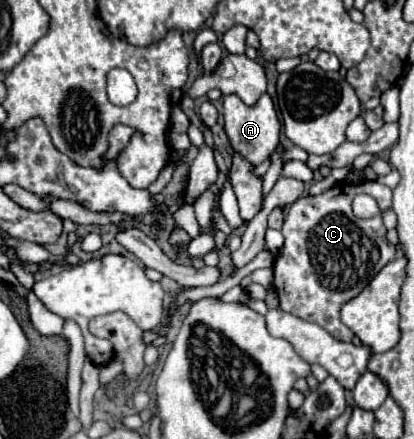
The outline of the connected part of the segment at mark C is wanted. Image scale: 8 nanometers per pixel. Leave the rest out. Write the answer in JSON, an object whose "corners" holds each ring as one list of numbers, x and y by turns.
{"corners":[[367,179,335,185,321,195,305,195,287,209,283,223,285,245,273,263,273,287,279,295,281,309,321,325,341,341,351,341,355,337,353,331,339,319,341,305,359,295,367,283,395,259,397,251,395,245,389,245,385,239,387,231,381,215,371,219,357,219,353,215,351,201,359,193,371,195,381,209,391,207,393,191,379,181]]}

